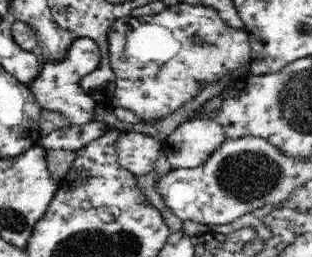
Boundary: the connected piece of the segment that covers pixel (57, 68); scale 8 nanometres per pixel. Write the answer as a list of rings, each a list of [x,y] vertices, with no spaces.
[[[89,37],[78,38],[70,44],[69,56],[64,57],[64,61],[44,61],[42,63],[42,73],[32,85],[27,85],[30,92],[37,99],[42,110],[50,110],[62,113],[70,124],[85,125],[90,124],[96,115],[96,103],[81,89],[80,81],[98,69],[101,62],[101,54],[98,44]]]

